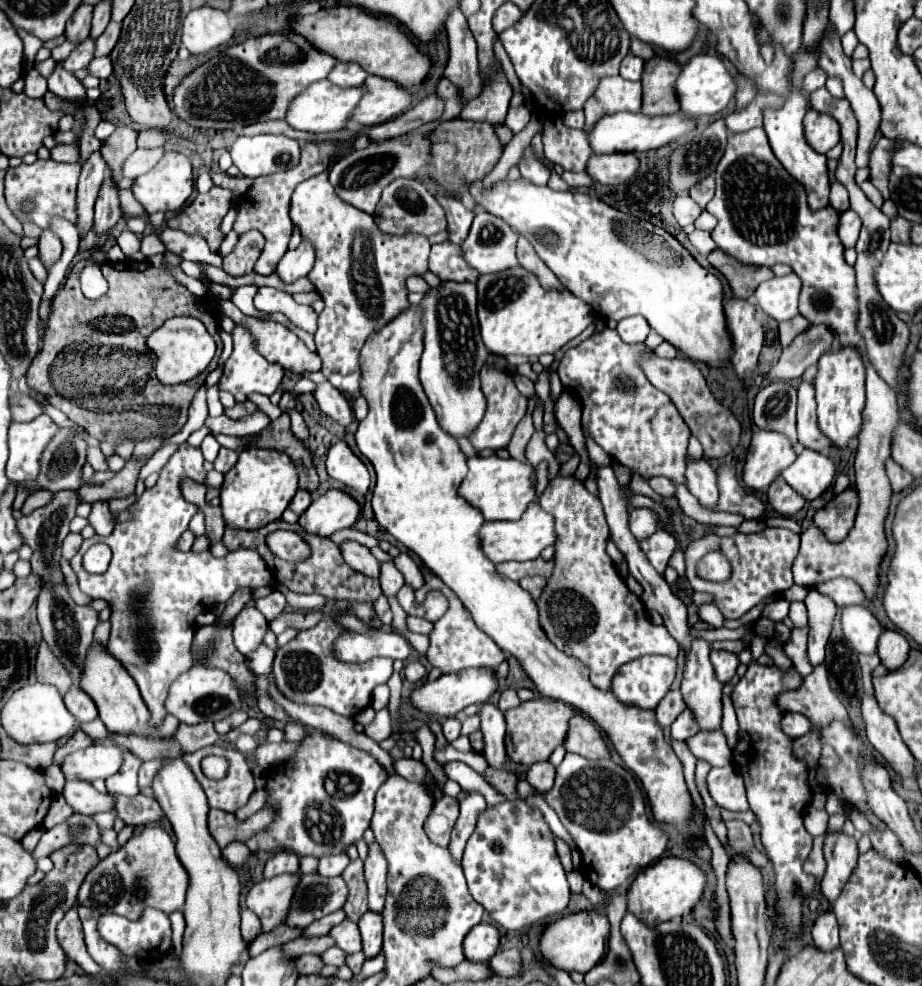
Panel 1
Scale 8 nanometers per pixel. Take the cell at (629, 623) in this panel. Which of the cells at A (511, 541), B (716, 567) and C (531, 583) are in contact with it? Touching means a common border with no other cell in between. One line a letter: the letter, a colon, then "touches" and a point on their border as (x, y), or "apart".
A: touches (552, 518)
B: apart
C: touches (542, 591)

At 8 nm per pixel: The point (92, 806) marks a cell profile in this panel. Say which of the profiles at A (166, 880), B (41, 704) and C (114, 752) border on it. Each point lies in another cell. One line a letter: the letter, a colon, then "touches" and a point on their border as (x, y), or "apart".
A: apart
B: apart
C: touches (79, 780)

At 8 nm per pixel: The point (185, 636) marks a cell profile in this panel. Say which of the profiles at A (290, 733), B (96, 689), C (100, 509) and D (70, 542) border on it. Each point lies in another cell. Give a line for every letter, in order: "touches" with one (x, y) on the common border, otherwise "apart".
A: apart
B: touches (138, 689)
C: touches (105, 536)
D: touches (77, 550)

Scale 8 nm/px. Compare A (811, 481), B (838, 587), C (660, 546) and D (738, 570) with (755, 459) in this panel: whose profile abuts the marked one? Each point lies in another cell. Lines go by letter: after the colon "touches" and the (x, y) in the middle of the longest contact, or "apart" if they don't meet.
A: touches (790, 464)
B: apart
C: apart
D: apart

